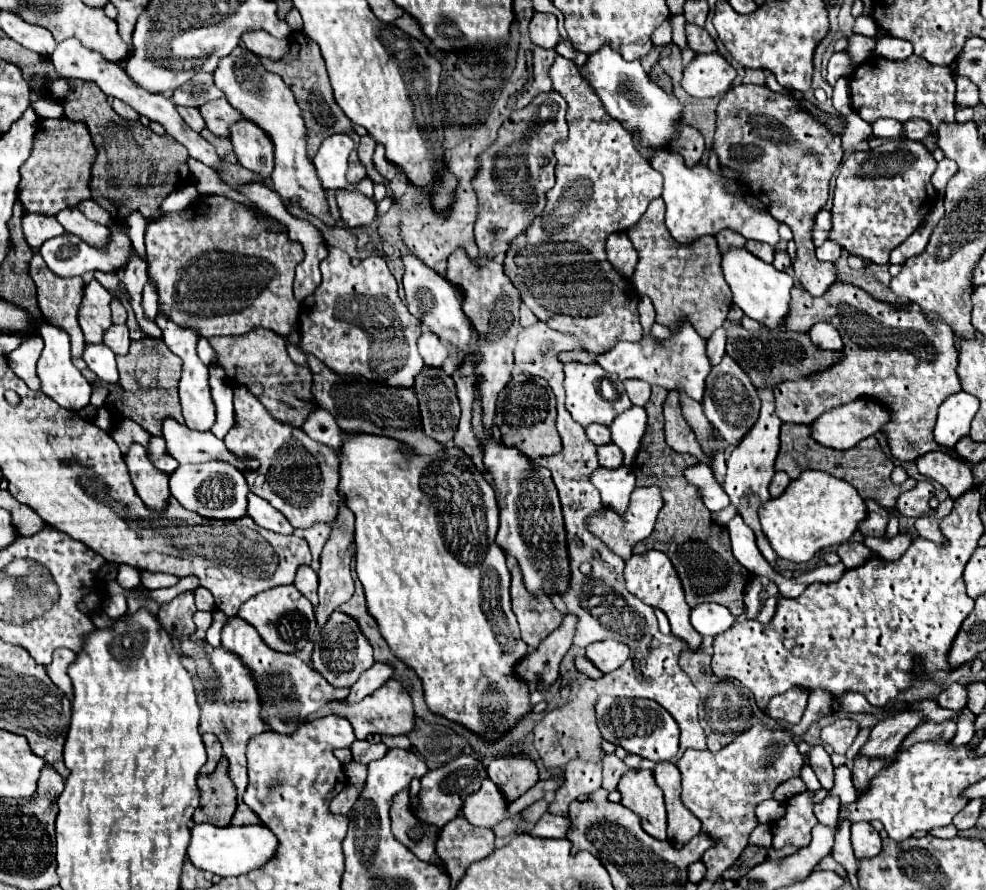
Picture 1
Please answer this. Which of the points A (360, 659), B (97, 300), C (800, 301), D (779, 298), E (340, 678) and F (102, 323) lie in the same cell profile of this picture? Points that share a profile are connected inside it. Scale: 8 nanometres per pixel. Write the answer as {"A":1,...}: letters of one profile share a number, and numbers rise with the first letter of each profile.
{"A":1,"B":2,"C":3,"D":4,"E":1,"F":2}

